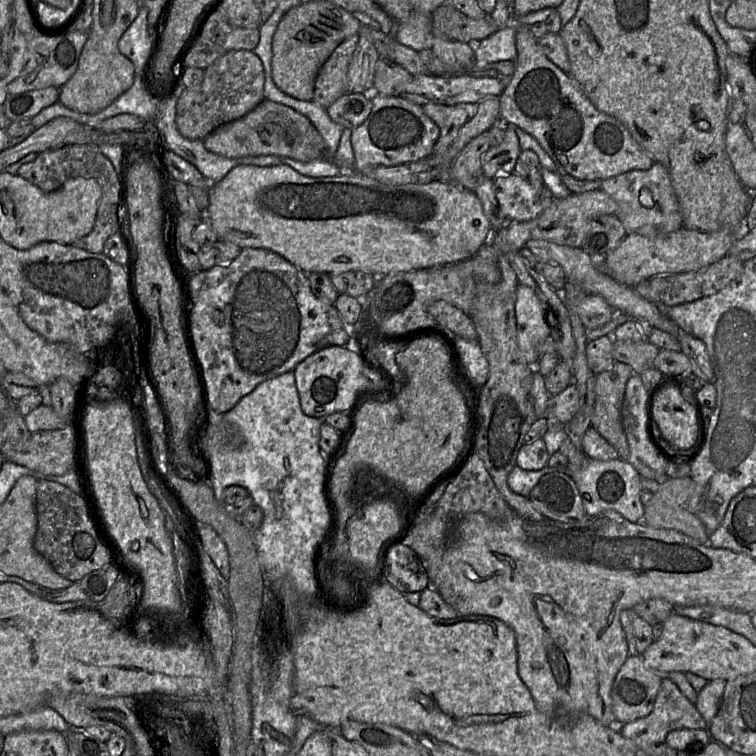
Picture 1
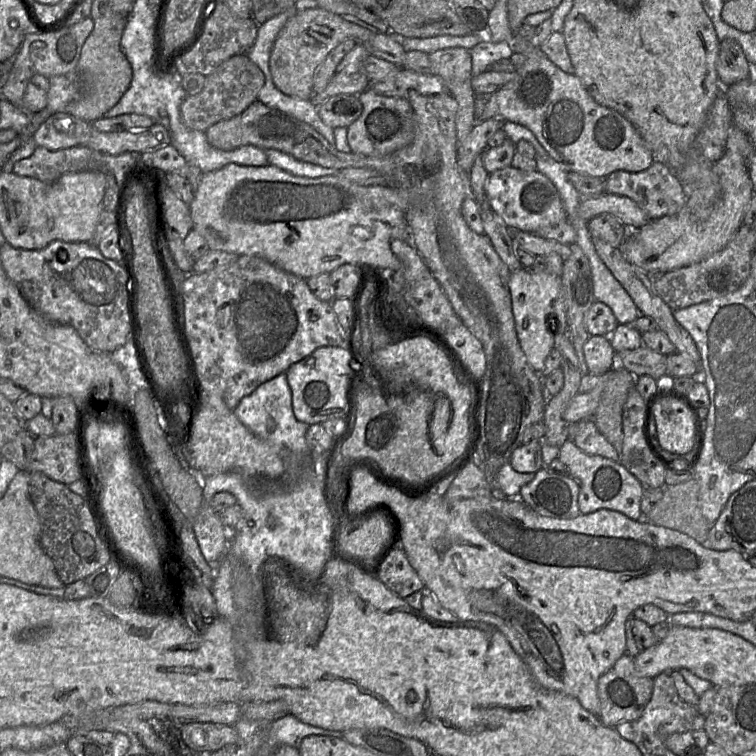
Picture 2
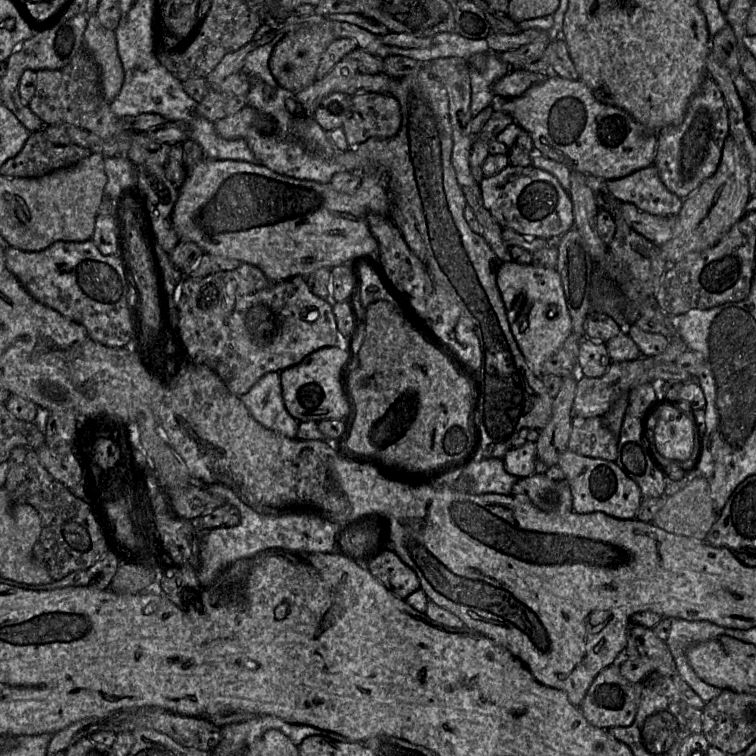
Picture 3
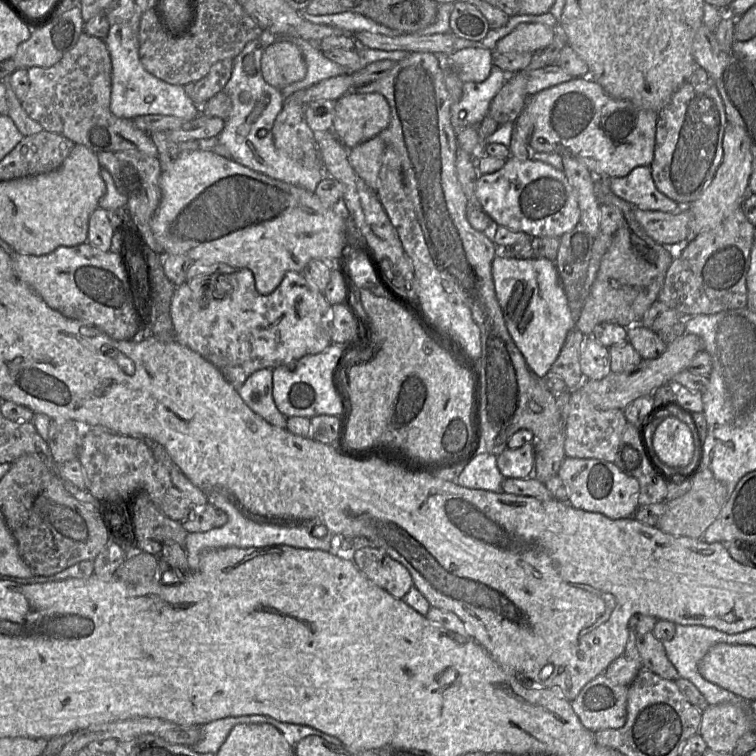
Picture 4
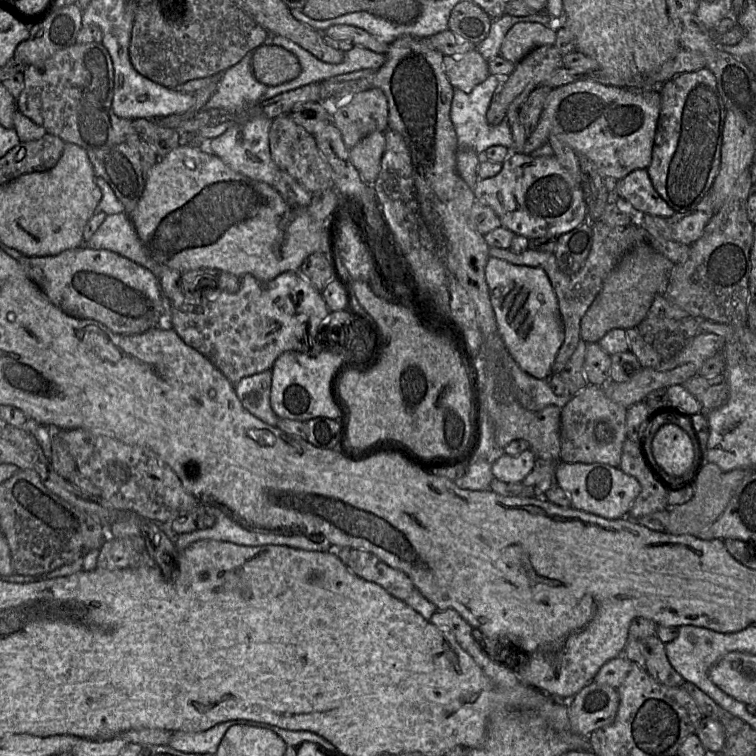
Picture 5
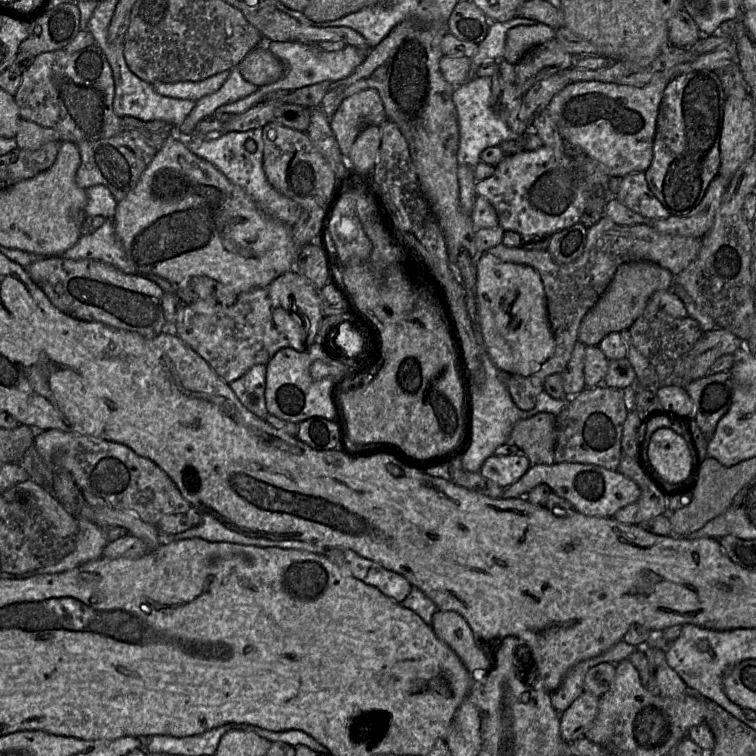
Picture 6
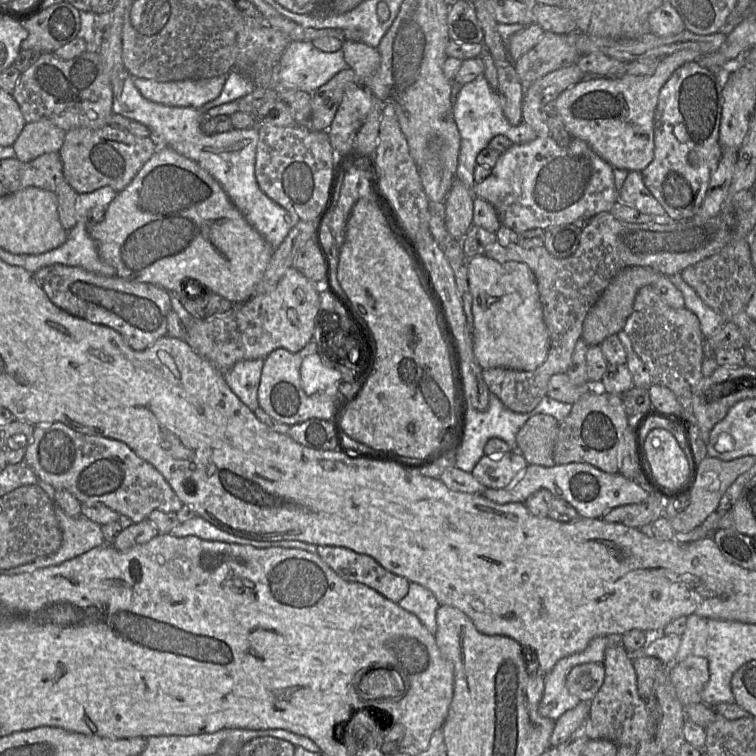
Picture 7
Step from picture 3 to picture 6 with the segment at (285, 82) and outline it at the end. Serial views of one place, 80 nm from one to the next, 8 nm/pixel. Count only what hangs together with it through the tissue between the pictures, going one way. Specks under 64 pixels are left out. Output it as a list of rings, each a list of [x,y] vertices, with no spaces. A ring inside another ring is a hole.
[[[266,43],[251,50],[236,67],[246,81],[257,87],[276,82],[285,73],[284,64],[269,50]]]

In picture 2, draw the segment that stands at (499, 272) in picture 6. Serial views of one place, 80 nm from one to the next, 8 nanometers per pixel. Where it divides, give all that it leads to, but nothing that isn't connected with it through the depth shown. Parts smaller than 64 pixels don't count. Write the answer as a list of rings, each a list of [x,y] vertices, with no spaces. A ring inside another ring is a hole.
[[[521,268],[511,272],[509,290],[519,344],[532,369],[541,373],[546,357],[554,348],[554,333],[550,330],[548,317],[554,314],[553,304],[556,299],[563,296],[561,276]]]

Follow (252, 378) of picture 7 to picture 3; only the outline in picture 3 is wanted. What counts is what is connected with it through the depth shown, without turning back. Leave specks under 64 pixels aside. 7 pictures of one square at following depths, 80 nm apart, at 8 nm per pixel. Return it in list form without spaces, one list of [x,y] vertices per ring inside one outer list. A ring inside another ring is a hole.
[[[280,372],[263,375],[240,399],[253,418],[264,427],[285,437],[296,438],[300,422],[285,407]]]

